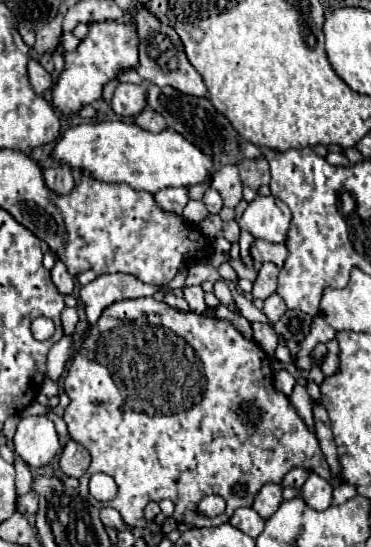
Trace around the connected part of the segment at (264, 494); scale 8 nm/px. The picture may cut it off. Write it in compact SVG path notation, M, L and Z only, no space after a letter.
M265 484L261 488L261 492L255 496L255 504L253 508L259 512L261 518L269 518L271 514L275 514L275 510L279 508L283 496L281 496L281 486L279 484Z

